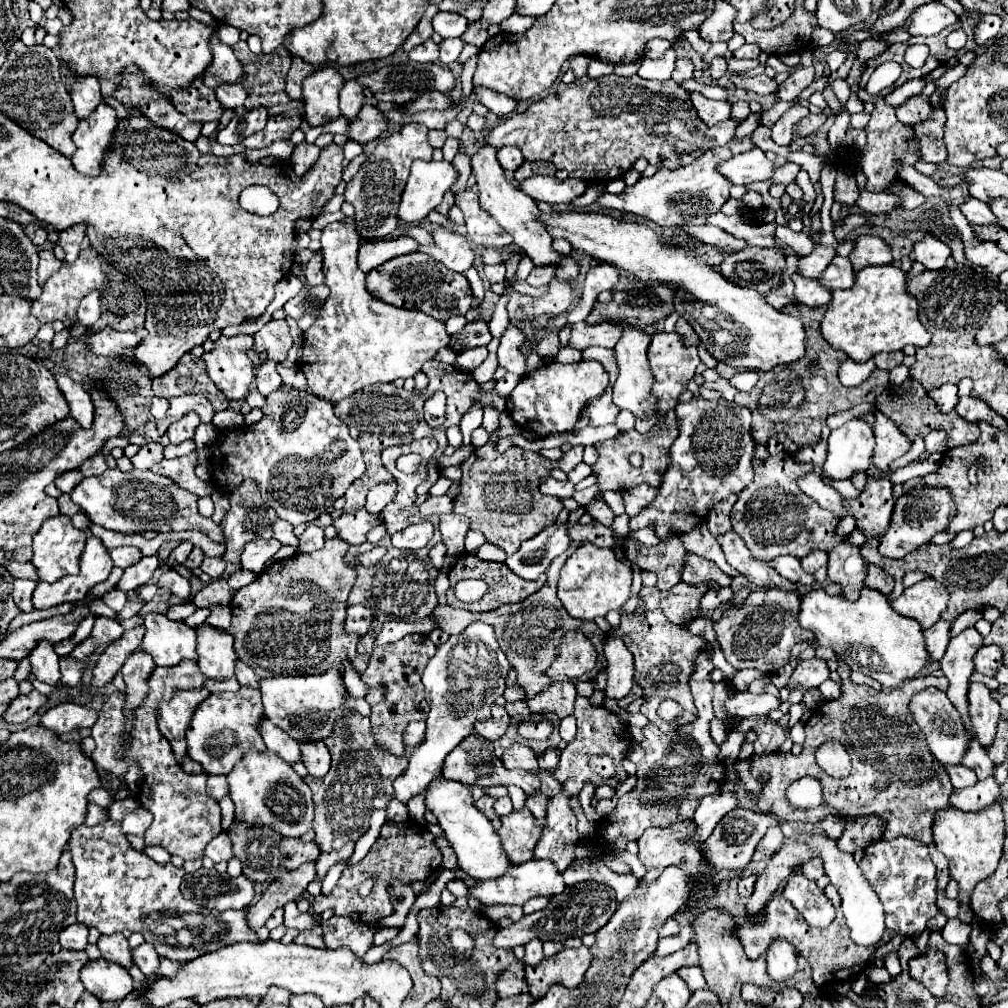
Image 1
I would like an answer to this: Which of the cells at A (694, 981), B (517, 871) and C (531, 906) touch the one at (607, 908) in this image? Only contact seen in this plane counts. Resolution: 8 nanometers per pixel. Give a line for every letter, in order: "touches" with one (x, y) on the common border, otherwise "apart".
A: apart
B: touches (560, 892)
C: touches (541, 908)

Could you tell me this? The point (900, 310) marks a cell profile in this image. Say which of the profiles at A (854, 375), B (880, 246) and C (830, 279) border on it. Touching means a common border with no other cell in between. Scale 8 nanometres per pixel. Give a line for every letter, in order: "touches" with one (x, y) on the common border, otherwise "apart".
A: touches (858, 361)
B: touches (874, 265)
C: touches (847, 288)

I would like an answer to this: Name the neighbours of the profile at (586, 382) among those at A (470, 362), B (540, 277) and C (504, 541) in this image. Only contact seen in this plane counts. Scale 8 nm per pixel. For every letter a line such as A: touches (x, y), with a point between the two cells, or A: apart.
A: apart
B: apart
C: touches (512, 420)

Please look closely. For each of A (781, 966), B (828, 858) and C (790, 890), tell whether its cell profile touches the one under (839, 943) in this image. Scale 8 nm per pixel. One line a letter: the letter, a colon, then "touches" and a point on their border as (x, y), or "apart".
A: touches (786, 940)
B: touches (849, 931)
C: touches (804, 917)

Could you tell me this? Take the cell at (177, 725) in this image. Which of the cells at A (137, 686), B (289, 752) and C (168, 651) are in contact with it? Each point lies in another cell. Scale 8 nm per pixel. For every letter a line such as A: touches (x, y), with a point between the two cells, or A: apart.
A: apart
B: apart
C: apart

